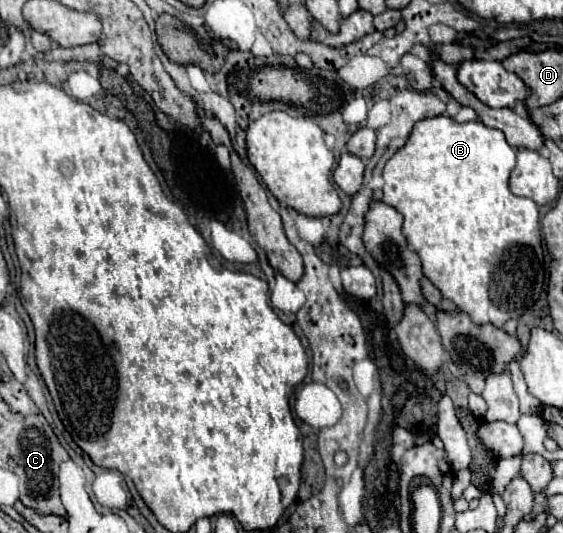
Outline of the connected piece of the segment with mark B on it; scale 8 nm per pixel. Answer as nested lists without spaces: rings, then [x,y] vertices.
[[[438,115],[438,117],[424,117],[422,121],[418,121],[418,125],[414,125],[406,145],[402,149],[398,149],[392,159],[388,159],[382,177],[384,177],[384,203],[394,207],[396,211],[402,213],[404,217],[404,235],[408,239],[408,247],[412,251],[418,253],[420,261],[422,261],[422,273],[440,289],[440,293],[454,301],[456,307],[464,313],[468,313],[468,317],[476,323],[494,323],[496,327],[502,327],[508,319],[518,319],[528,307],[532,307],[542,291],[544,285],[544,257],[542,257],[542,239],[540,239],[540,217],[538,217],[538,207],[532,199],[526,197],[518,197],[508,189],[508,177],[510,171],[516,165],[516,151],[514,147],[510,147],[506,143],[506,137],[500,129],[492,129],[486,127],[482,121],[468,121],[468,123],[456,123],[452,117],[448,115]]]

